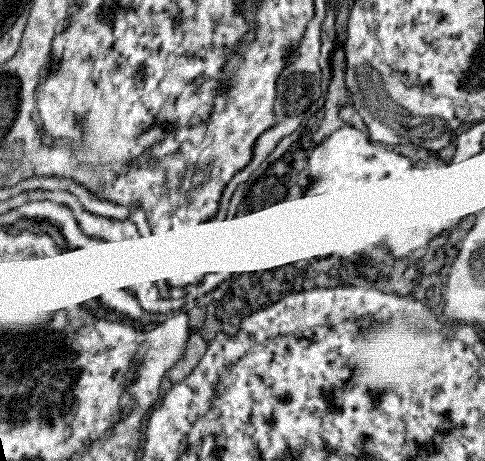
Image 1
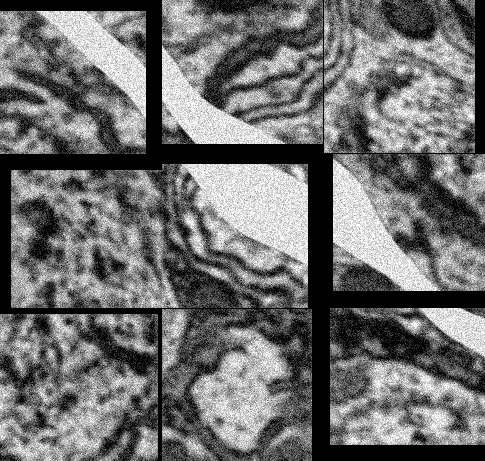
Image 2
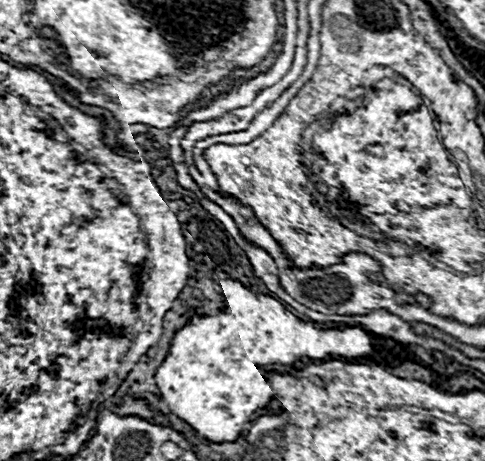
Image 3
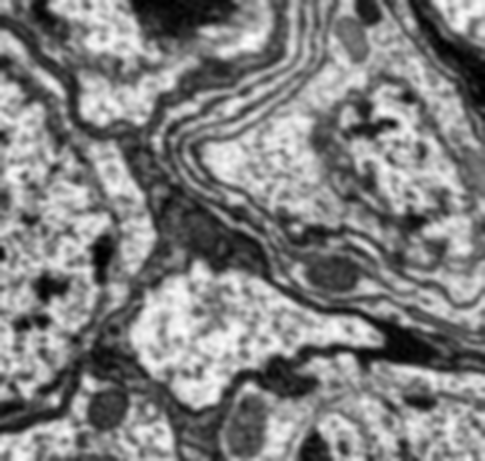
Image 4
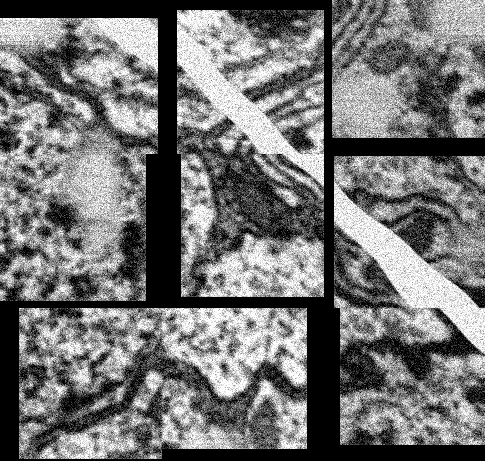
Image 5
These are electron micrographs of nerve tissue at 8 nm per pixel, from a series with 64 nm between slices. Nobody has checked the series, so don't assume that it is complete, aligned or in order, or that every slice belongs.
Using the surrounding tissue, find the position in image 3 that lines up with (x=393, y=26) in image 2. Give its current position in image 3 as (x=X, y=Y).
(x=366, y=29)

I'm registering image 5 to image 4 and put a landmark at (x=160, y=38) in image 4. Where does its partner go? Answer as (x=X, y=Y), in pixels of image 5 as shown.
(x=256, y=32)

